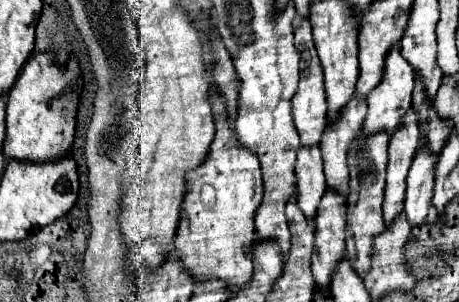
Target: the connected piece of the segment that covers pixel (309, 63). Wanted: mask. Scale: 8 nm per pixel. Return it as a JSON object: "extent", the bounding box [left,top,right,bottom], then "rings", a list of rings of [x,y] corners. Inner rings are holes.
{"extent":[292,16,328,146],"rings":[[[296,16],[292,26],[294,26],[296,50],[300,54],[300,84],[298,84],[298,90],[292,98],[292,118],[294,118],[294,126],[300,134],[300,142],[304,146],[314,146],[320,142],[320,136],[326,128],[326,116],[328,116],[328,104],[324,98],[324,74],[320,70],[320,60],[318,60],[314,42],[312,42],[310,20]]]}

